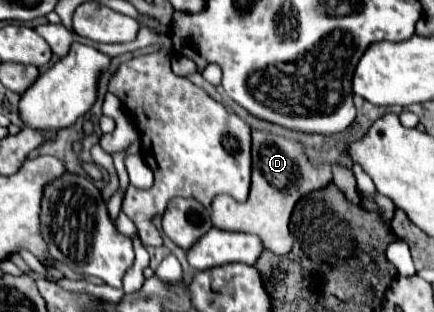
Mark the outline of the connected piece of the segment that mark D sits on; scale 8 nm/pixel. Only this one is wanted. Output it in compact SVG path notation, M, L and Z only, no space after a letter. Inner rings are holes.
M253 131L253 181L251 193L245 203L235 201L233 197L219 195L211 203L211 221L217 229L231 229L239 233L257 235L263 243L265 251L275 255L285 255L293 247L293 239L289 235L289 217L295 203L309 191L321 189L331 183L331 167L311 165L301 155L301 145L287 141L283 137Z

